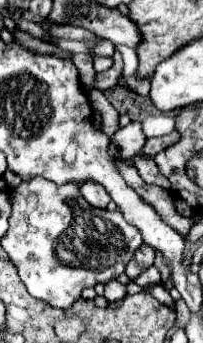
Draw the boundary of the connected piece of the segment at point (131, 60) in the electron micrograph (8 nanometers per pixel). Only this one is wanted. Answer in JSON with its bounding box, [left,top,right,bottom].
[115,46,139,76]

